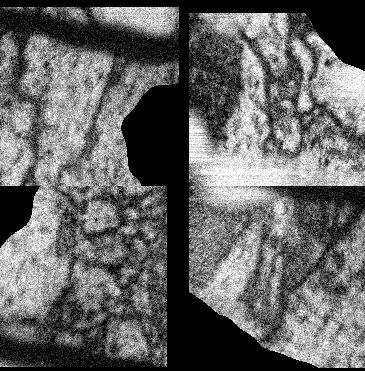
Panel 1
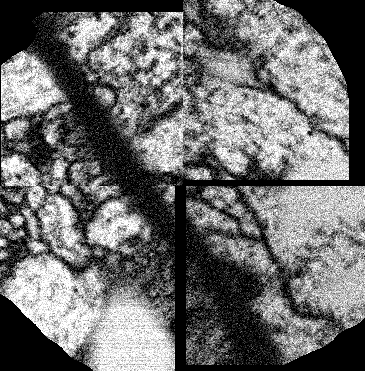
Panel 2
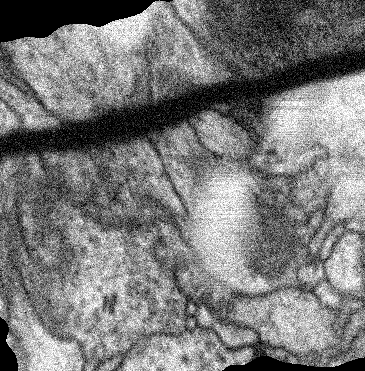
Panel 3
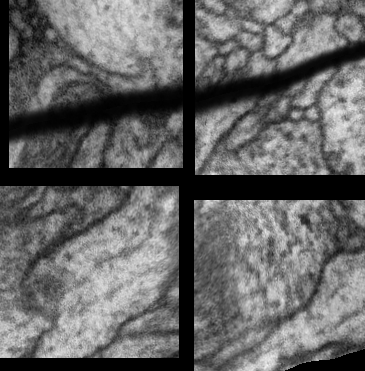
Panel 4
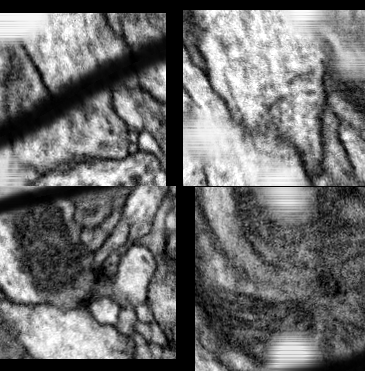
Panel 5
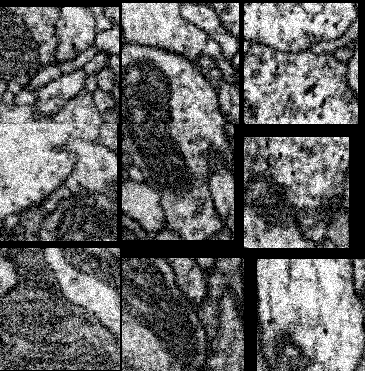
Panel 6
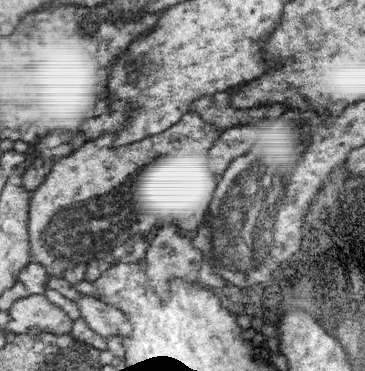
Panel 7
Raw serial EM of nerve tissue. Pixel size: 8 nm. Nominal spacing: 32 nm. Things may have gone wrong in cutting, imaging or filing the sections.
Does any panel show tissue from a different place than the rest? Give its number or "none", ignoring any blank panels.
none

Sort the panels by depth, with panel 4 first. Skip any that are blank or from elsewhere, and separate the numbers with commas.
4, 6, 7, 3, 1, 5, 2

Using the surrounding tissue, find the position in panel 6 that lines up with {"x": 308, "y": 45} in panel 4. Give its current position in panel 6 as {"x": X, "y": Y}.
{"x": 129, "y": 9}

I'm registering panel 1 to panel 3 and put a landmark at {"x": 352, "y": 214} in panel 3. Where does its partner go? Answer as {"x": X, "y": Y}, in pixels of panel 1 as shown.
{"x": 108, "y": 199}

